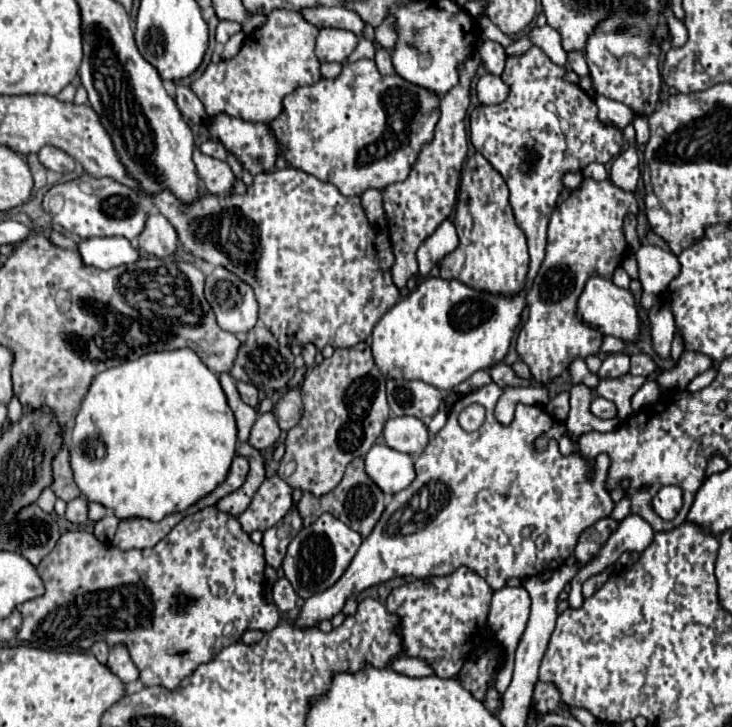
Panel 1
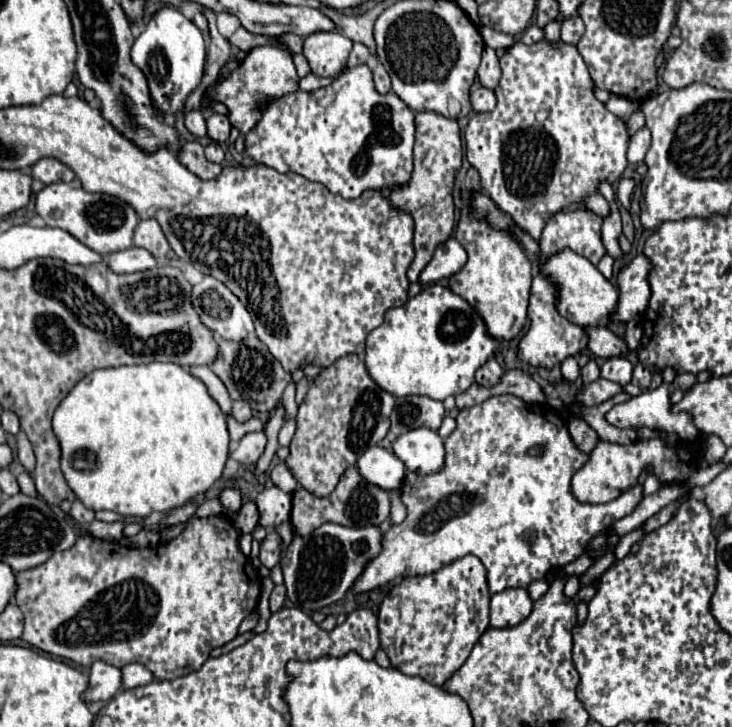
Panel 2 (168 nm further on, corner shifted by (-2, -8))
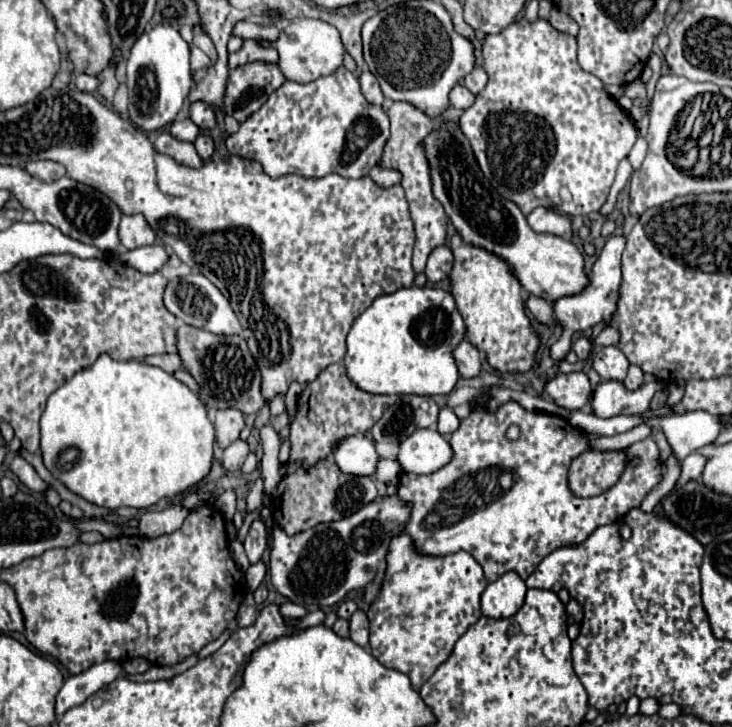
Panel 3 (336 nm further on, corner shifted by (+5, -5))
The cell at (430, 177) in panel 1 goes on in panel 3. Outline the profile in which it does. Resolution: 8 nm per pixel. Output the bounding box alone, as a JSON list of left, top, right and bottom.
[378,103,448,273]

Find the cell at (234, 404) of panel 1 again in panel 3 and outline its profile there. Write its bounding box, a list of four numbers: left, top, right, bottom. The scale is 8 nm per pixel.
[144,353,182,373]

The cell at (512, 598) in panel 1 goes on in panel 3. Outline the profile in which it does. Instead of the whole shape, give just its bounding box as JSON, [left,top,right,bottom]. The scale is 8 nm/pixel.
[482,571,526,619]

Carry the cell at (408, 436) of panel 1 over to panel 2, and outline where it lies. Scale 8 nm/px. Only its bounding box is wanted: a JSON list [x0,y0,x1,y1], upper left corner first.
[393,428,443,474]

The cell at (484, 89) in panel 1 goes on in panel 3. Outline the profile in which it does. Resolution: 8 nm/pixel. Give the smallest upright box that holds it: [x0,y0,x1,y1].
[450,85,474,109]

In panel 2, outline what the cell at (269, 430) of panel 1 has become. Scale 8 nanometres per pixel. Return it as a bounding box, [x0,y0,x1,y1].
[231,430,267,464]

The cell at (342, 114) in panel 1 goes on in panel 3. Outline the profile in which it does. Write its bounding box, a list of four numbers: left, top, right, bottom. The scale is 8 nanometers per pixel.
[226,67,388,179]

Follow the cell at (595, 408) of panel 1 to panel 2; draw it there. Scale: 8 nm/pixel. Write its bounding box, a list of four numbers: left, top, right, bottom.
[605,368,699,440]

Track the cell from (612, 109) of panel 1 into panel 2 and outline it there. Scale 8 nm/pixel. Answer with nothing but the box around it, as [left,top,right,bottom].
[605,96,639,122]

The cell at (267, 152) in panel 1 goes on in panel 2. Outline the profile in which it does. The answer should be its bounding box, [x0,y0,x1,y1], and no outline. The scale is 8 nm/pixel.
[207,112,231,142]

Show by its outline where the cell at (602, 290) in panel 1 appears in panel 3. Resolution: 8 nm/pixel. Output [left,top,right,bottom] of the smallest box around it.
[422,121,588,301]

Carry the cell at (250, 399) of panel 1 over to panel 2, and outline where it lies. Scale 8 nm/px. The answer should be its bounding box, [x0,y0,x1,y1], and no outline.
[233,400,253,422]

